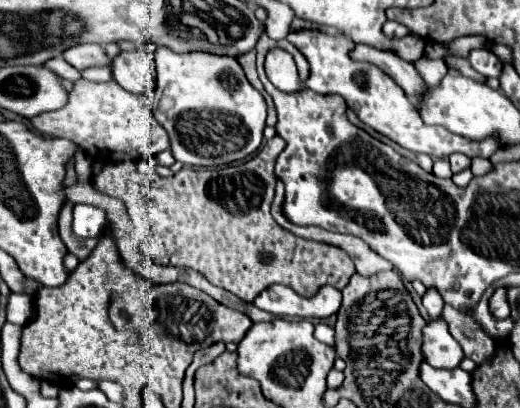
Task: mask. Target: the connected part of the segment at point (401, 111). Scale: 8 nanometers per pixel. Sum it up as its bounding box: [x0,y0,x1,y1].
[287,28,501,158]

